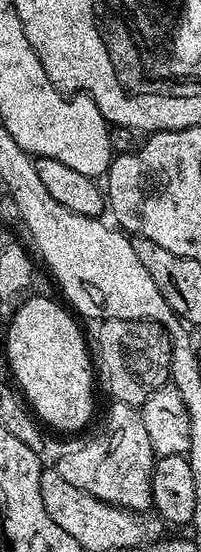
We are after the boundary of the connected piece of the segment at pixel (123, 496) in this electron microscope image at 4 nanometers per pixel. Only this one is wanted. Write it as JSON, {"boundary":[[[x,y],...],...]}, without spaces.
{"boundary":[[[112,401],[109,406],[104,426],[85,445],[69,453],[61,452],[55,458],[54,467],[66,483],[94,495],[94,499],[143,513],[152,509],[152,468],[156,465],[156,452],[150,447],[150,435],[137,406],[121,401]]]}

